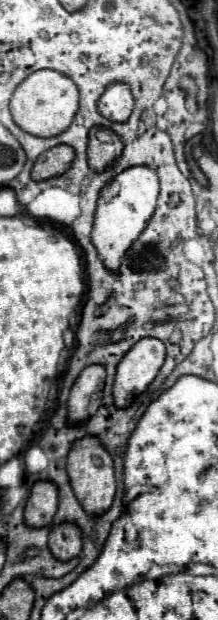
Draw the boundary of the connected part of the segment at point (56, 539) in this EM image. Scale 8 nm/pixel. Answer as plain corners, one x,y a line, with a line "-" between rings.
76,524
52,526
50,540
48,540
50,552
58,560
70,560
70,558
78,556
80,550
82,550
80,536
82,536
82,532
80,532
80,528
76,528

